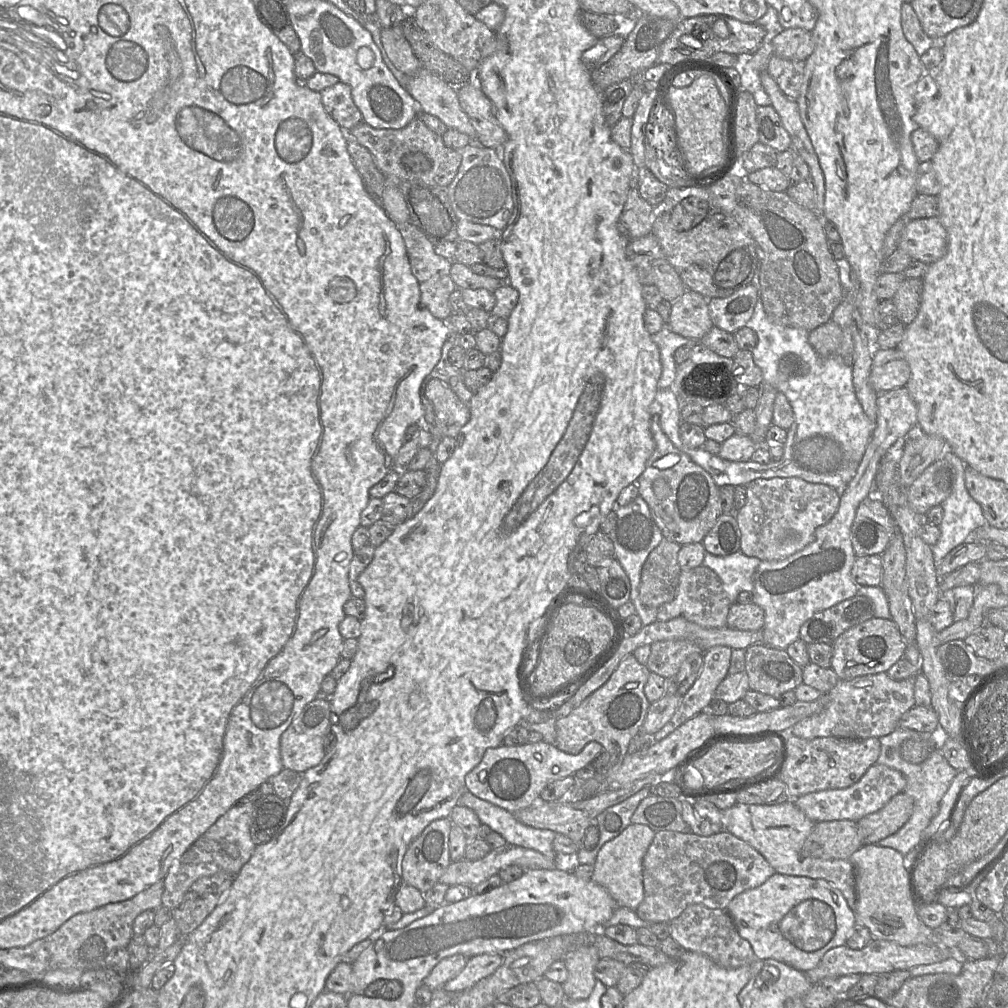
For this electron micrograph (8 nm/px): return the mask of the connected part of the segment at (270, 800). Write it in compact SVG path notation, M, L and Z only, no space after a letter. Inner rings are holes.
M277 795L261 796L254 802L251 837L256 845L265 844L276 837L282 828L288 810L288 800Z

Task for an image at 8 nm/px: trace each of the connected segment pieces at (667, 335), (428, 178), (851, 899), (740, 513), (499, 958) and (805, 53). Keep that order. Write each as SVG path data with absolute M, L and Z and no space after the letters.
M666 325L658 331L657 333L651 335L652 340L656 344L660 352L660 361L662 365L662 373L660 379L658 381L658 389L669 389L672 387L675 377L676 377L676 367L677 364L675 363L674 354L675 351L690 342L699 342L699 341L691 341L681 335L678 335L670 330L670 328Z
M419 114L401 129L376 129L362 121L346 133L371 153L387 182L398 188L401 181L422 181L430 186L447 187L461 164L460 151L447 147L442 137L422 122Z
M790 800L780 804L740 804L722 811L722 828L748 843L773 867L776 873L824 879L845 897L848 906L856 912L856 885L854 868L849 860L802 857L801 848L814 828L811 821Z
M798 477L756 479L746 485L745 505L735 511L735 518L741 531L740 551L761 561L778 561L801 551L815 540L818 527L827 524L838 510L841 493L820 483L809 483Z
M480 954L468 959L464 969L449 980L443 989L450 993L461 993L480 980L493 974L503 963L503 954Z
M788 28L773 38L772 47L778 57L806 61L813 53L814 41L811 32L801 28Z

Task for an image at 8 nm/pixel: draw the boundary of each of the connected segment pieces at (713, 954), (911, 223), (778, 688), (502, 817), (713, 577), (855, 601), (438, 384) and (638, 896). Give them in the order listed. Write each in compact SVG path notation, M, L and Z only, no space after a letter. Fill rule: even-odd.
M690 904L669 926L670 937L686 951L703 954L723 968L735 969L751 965L757 959L751 944L738 934L726 909L710 909L702 904Z
M938 216L906 220L898 248L928 265L947 251L948 235Z
M757 643L745 649L745 672L749 687L777 699L803 684L803 668L785 650Z
M469 791L461 795L457 805L472 809L482 824L501 834L508 844L532 849L555 859L557 854L553 849L553 842L556 832L527 826L518 821L514 814L476 797Z
M701 565L682 570L675 598L657 609L657 620L666 622L675 618L684 618L704 628L725 628L731 606L721 579L710 568Z
M857 594L815 613L800 627L800 639L806 644L832 645L845 631L872 617L874 617L873 602L868 597Z
M436 378L426 381L423 394L433 406L435 427L439 433L456 438L470 419L469 404L463 402L446 382Z
M632 823L617 837L605 843L597 855L592 880L606 889L619 906L636 911L644 898L643 858L655 833L646 825Z

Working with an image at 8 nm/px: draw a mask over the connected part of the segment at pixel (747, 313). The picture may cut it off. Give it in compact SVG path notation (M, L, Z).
M749 284L726 298L707 299L713 326L734 334L751 319L757 298L756 288Z

